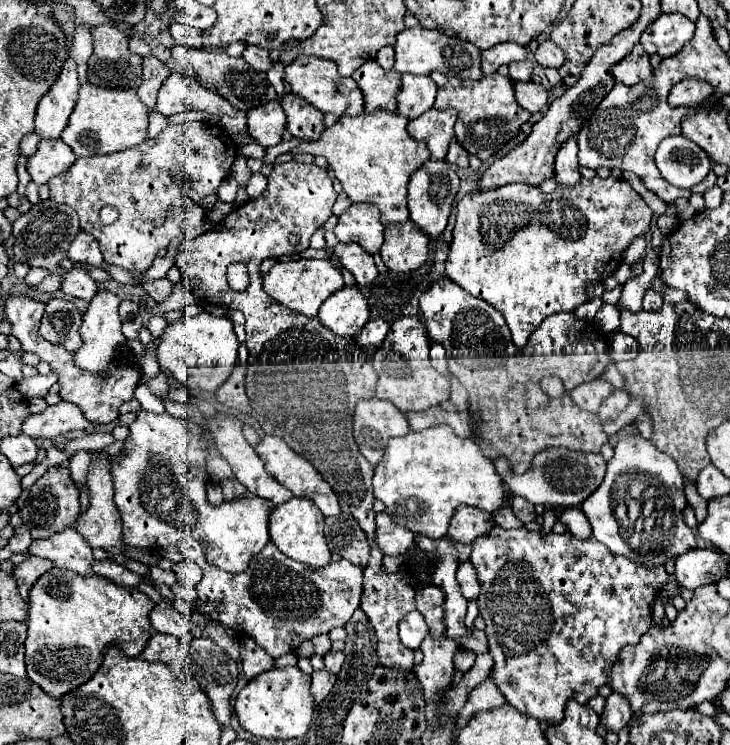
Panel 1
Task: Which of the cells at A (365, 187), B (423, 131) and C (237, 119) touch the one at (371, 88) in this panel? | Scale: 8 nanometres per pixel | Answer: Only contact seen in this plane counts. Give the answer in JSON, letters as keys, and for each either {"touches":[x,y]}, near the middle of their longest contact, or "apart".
{"A":{"touches":[382,109]},"B":"apart","C":"apart"}

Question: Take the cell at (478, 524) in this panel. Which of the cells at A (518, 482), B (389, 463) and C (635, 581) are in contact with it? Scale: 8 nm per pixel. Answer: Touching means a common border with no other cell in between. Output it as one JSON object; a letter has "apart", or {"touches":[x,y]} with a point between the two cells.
{"A":"apart","B":{"touches":[469,506]},"C":{"touches":[484,534]}}

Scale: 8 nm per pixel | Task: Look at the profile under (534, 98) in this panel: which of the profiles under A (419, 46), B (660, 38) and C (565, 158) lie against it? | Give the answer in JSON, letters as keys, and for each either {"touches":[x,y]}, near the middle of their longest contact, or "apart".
{"A":"apart","B":"apart","C":"apart"}

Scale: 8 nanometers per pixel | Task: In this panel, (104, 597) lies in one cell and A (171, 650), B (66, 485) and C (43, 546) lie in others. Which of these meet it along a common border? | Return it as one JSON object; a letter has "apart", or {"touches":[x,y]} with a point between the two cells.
{"A":{"touches":[145,643]},"B":"apart","C":{"touches":[73,571]}}

